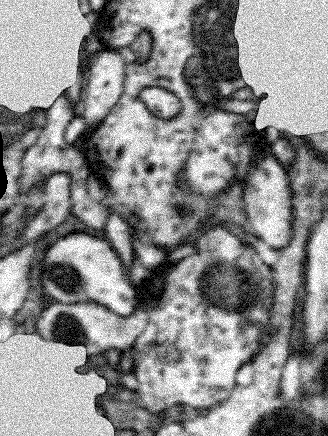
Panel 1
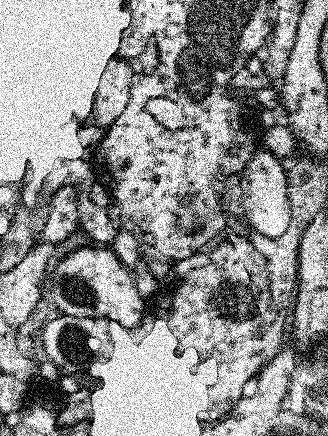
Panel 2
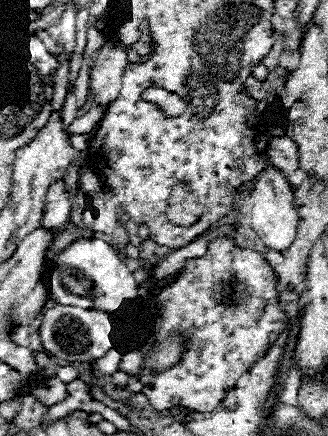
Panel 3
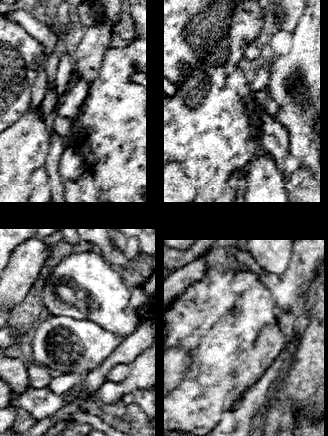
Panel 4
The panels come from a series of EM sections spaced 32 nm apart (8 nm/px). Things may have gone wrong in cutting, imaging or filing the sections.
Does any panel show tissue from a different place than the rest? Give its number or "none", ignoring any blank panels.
none

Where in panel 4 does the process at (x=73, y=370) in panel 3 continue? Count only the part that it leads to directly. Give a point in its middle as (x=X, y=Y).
(x=60, y=385)

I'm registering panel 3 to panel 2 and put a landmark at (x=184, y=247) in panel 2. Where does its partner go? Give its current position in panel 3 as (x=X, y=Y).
(x=178, y=236)

